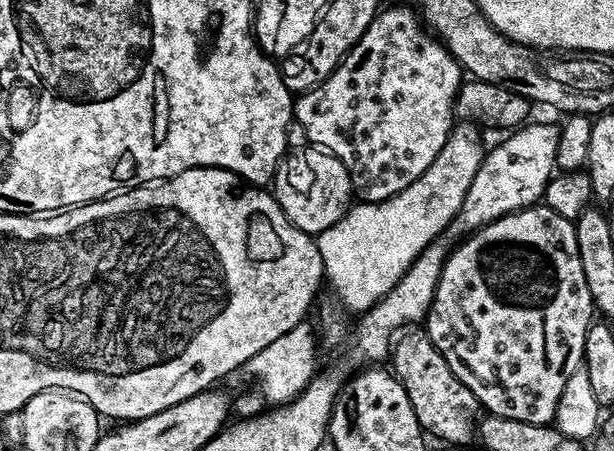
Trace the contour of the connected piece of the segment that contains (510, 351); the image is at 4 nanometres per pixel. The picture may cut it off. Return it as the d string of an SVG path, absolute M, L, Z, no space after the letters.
M531 206L529 208L522 208L520 211L513 212L507 216L496 218L491 224L485 224L483 228L478 228L476 231L469 233L469 235L459 239L455 244L458 245L456 245L455 248L451 247L449 249L446 261L442 267L442 273L440 274L440 282L436 286L436 294L432 298L432 306L428 310L424 321L424 331L426 335L429 336L431 342L434 343L436 350L440 350L440 354L446 359L448 366L452 366L452 374L456 374L456 378L460 378L460 382L464 382L464 386L468 386L468 390L472 390L472 394L478 400L479 405L481 405L489 415L512 418L520 422L549 425L551 421L553 421L554 415L558 413L558 407L560 406L562 395L564 394L564 386L568 386L568 378L572 378L572 374L583 367L586 354L586 331L590 329L590 325L596 316L596 309L592 302L592 294L588 290L588 282L584 278L584 266L580 266L580 250L576 246L576 230L574 229L573 223L564 218L560 218L560 214L556 214L556 210L545 206Z

